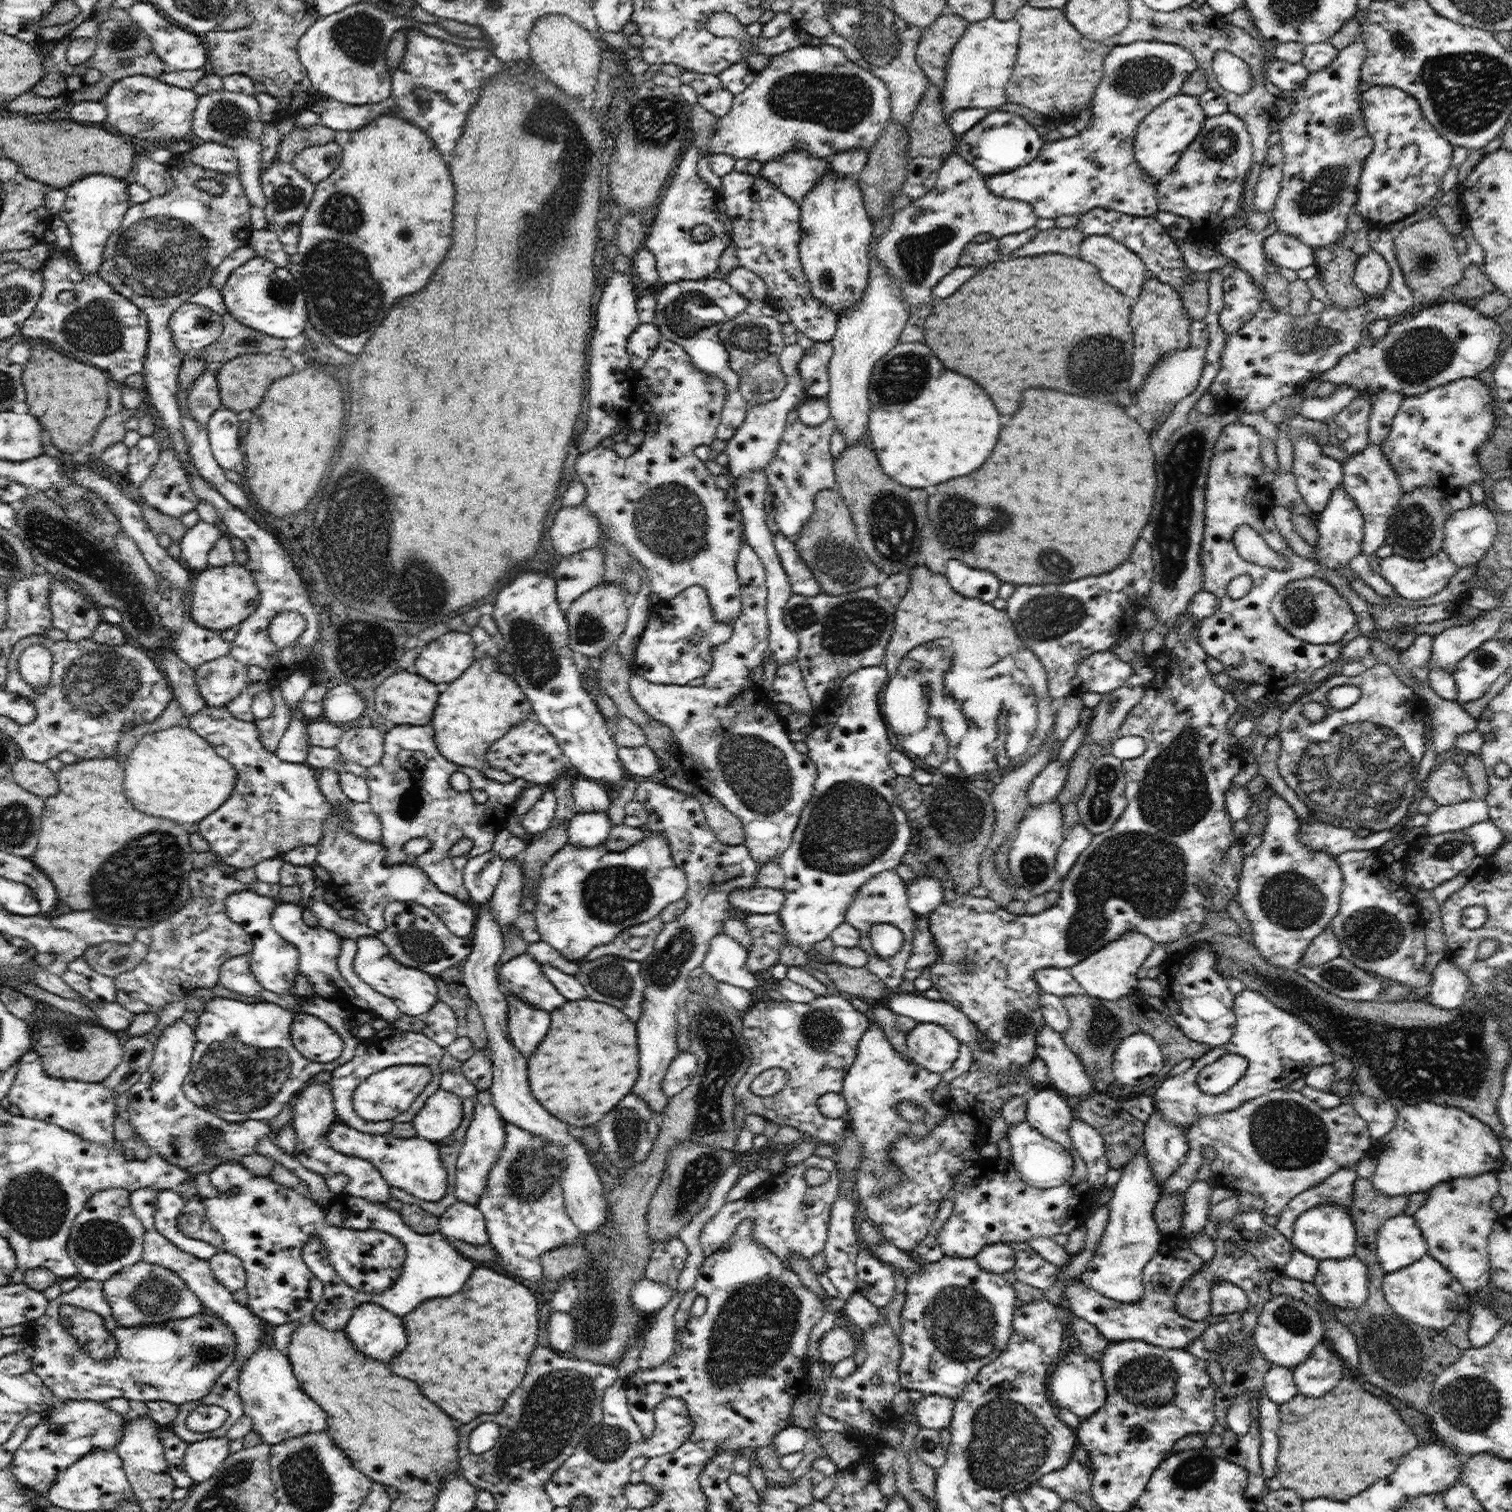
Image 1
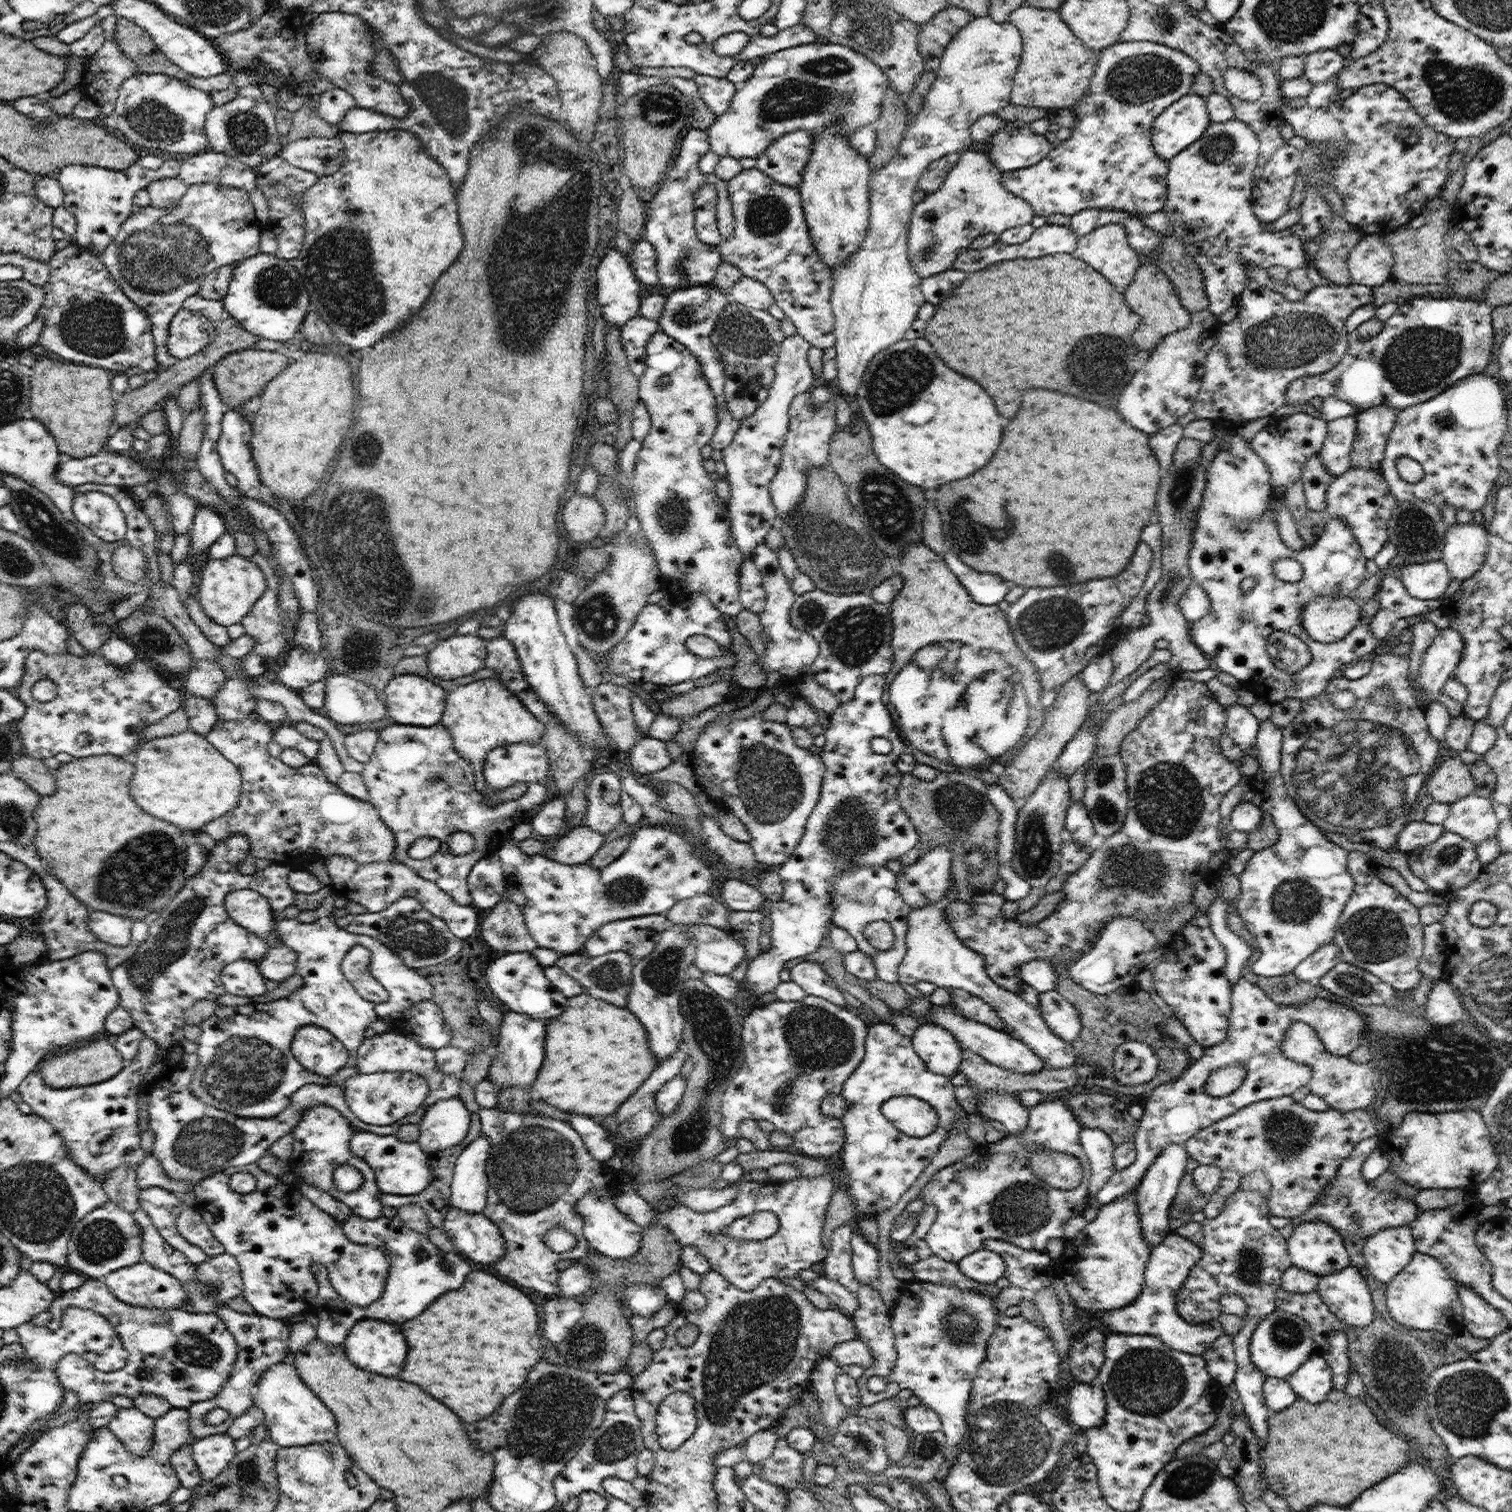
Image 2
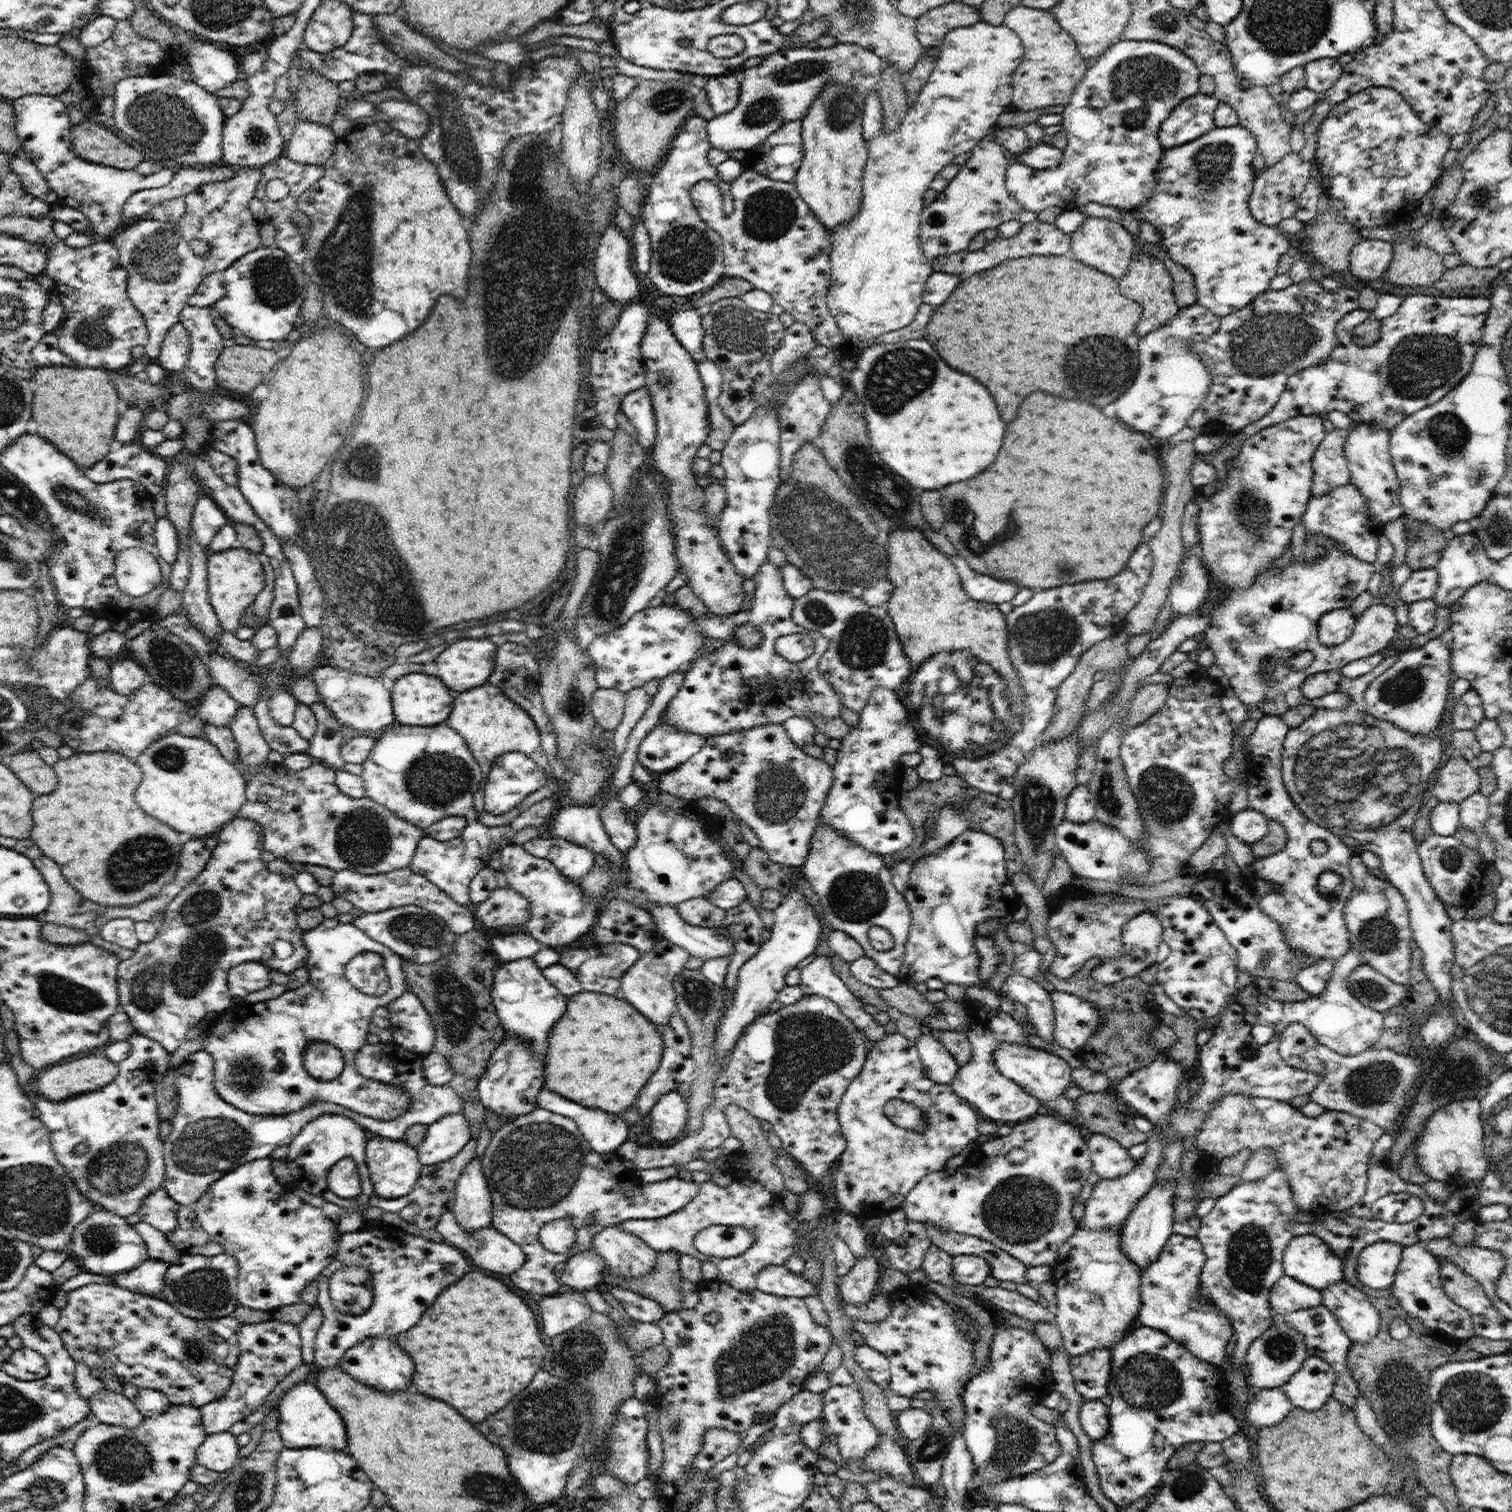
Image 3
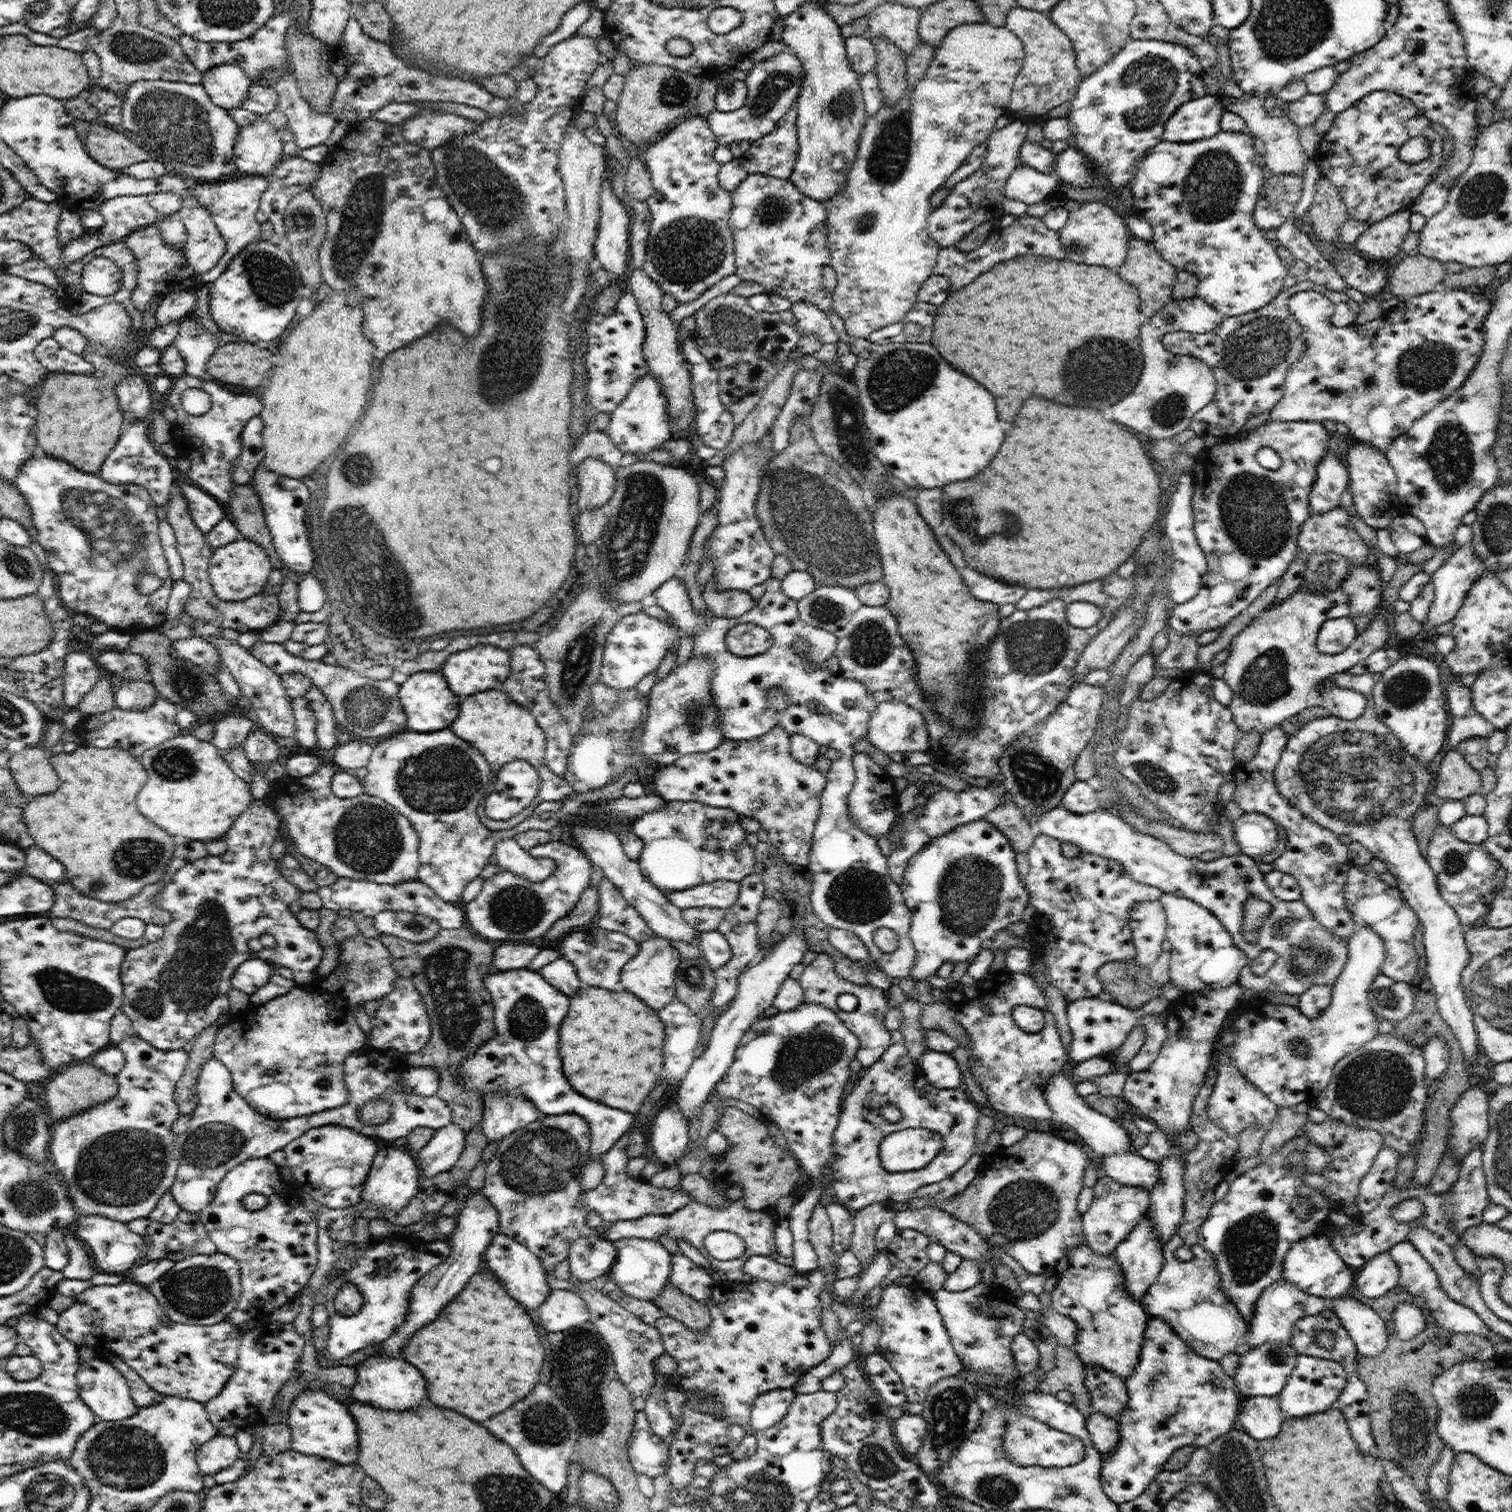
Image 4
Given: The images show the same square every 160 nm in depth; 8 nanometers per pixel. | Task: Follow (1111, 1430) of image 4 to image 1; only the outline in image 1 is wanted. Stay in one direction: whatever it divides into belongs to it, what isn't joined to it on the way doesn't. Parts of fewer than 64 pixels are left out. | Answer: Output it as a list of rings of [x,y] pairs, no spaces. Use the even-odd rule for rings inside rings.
[[[1072,1350],[1068,1355],[1061,1357],[1050,1371],[1048,1377],[1048,1398],[1059,1408],[1068,1408],[1081,1419],[1088,1418],[1105,1405],[1107,1392],[1102,1376],[1100,1363],[1088,1359],[1082,1353]]]

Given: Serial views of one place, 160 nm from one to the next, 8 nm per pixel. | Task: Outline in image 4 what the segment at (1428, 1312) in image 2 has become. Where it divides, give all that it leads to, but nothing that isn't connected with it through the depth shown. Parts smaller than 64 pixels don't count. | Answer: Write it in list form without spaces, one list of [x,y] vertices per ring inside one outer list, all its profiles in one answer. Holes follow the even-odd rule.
[[[1409,1240],[1395,1244],[1389,1250],[1389,1253],[1400,1269],[1398,1285],[1412,1294],[1412,1296],[1422,1296],[1424,1298],[1426,1307],[1432,1312],[1431,1316],[1438,1322],[1438,1326],[1451,1330],[1454,1333],[1477,1334],[1481,1337],[1487,1336],[1489,1328],[1479,1314],[1476,1314],[1471,1308],[1456,1302],[1446,1294],[1446,1291],[1440,1284],[1437,1272]]]

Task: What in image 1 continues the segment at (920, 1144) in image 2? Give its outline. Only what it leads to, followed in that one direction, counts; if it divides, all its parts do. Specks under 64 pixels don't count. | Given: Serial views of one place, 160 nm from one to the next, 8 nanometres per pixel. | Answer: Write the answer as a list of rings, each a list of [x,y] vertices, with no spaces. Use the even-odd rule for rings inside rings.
[[[871,1018],[870,1026],[861,1036],[856,1060],[843,1080],[841,1094],[846,1100],[847,1114],[852,1121],[847,1122],[848,1130],[852,1128],[864,1151],[859,1169],[866,1174],[873,1174],[879,1180],[881,1190],[892,1190],[901,1182],[901,1172],[889,1165],[890,1147],[904,1135],[926,1139],[930,1131],[934,1131],[944,1121],[944,1109],[932,1101],[932,1093],[942,1080],[942,1074],[925,1070],[912,1059],[906,1060]],[[902,1102],[912,1102],[914,1106],[924,1109],[924,1117],[916,1123],[902,1119],[898,1113],[898,1106]]]

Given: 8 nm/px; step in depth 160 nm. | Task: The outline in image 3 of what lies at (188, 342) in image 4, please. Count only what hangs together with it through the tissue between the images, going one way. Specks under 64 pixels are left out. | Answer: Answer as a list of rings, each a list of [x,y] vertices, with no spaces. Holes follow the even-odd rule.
[[[186,305],[181,312],[180,321],[184,328],[189,330],[190,350],[185,368],[181,372],[183,380],[186,381],[188,387],[199,390],[201,393],[214,393],[217,385],[215,377],[215,364],[218,356],[227,345],[222,335],[214,324],[212,318],[213,307],[196,307]]]

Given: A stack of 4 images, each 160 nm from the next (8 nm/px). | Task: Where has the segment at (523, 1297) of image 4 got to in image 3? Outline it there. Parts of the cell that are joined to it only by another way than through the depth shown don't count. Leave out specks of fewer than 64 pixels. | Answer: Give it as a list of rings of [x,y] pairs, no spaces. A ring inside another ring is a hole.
[[[452,1211],[446,1212],[440,1217],[435,1228],[443,1236],[443,1242],[464,1252],[472,1266],[484,1268],[484,1270],[490,1270],[496,1274],[504,1274],[504,1276],[511,1276],[520,1270],[521,1266],[524,1266],[525,1252],[511,1238],[493,1226],[468,1232],[459,1225],[455,1216]]]

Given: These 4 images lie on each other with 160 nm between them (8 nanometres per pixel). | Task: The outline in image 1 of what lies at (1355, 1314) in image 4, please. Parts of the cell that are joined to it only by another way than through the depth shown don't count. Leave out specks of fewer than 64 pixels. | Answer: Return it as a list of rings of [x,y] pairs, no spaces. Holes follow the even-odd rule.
[[[1356,1255],[1340,1260],[1336,1258],[1320,1260],[1316,1276],[1313,1278],[1316,1288],[1331,1306],[1352,1309],[1360,1308],[1364,1304],[1364,1298],[1368,1298],[1368,1281],[1367,1266],[1362,1264]]]

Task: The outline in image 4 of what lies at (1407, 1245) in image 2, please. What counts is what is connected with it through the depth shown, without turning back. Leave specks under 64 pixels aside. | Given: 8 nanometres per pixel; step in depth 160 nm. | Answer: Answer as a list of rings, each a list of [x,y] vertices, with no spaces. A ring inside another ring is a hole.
[[[1389,1251],[1372,1257],[1356,1271],[1354,1285],[1368,1298],[1378,1298],[1399,1284],[1400,1269]]]

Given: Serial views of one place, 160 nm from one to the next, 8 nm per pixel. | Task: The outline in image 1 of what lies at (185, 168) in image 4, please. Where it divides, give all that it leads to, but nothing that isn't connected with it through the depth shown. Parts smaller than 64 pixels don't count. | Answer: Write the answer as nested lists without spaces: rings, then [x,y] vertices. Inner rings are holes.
[[[135,74],[115,82],[101,102],[107,111],[105,122],[117,129],[118,134],[146,142],[155,140],[157,148],[167,148],[175,141],[191,142],[192,115],[198,107],[198,99],[199,96],[192,89],[170,86],[162,79]]]

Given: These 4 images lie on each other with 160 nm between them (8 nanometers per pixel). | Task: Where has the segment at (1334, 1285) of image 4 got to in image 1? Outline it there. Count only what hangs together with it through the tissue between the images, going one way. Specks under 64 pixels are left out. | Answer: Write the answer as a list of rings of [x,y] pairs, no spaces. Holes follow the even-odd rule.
[[[1328,1203],[1316,1205],[1300,1214],[1295,1220],[1292,1244],[1304,1254],[1324,1260],[1325,1258],[1348,1258],[1355,1255],[1356,1229],[1350,1217],[1350,1209],[1340,1205]]]

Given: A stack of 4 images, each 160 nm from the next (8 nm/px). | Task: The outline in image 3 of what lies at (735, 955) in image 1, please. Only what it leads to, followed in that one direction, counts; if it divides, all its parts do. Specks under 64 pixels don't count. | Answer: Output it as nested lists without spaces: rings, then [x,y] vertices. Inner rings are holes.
[[[654,905],[651,915],[660,937],[685,948],[690,956],[706,960],[721,956],[731,958],[733,955],[734,949],[730,938],[720,936],[714,928],[692,926],[672,905]]]

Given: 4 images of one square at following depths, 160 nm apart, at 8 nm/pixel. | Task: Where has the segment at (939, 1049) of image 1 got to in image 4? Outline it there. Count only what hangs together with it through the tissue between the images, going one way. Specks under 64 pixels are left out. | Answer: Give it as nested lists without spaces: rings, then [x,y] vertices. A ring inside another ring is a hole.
[[[925,1050],[918,1062],[920,1071],[931,1086],[938,1089],[962,1087],[962,1072],[953,1054],[936,1050]]]

